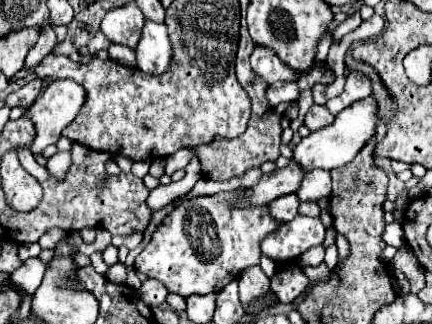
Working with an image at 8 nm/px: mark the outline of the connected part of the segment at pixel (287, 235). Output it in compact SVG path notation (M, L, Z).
M297 215L291 223L279 225L277 231L261 241L261 253L277 263L277 267L295 261L309 247L321 245L325 239L325 227L321 219Z

